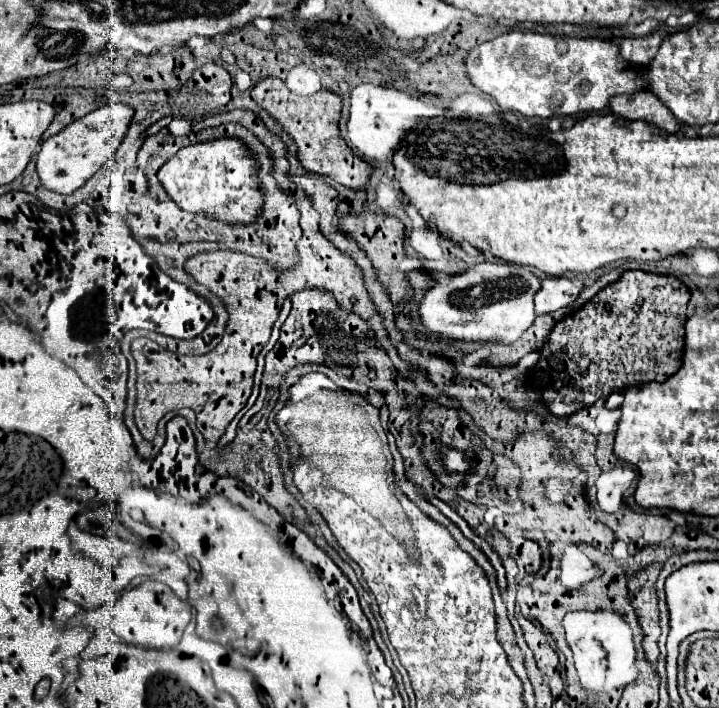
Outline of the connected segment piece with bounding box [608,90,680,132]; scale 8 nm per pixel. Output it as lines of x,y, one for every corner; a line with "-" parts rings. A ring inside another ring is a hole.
646,90
634,92
634,94
622,94
614,96
610,100
610,110
626,120
646,120
648,124
654,124
666,132
678,132
680,124
664,106
660,106
660,100
654,94
648,94

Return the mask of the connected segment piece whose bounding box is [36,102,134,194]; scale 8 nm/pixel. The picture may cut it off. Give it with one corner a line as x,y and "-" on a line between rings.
108,102
100,108
96,108
94,112
70,122
64,130
60,130
58,134
44,140
36,154
36,168
38,168
40,182
48,190
58,192
58,194
72,194
74,190
78,190
118,150
118,146
126,134
126,128
132,120
132,114
134,114
134,110
126,104

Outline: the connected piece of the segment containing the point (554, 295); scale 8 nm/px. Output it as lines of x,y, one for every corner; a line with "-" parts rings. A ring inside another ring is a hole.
548,276
540,282
540,290
534,296
536,314
548,314
558,308
564,308
576,300
580,288
574,286
568,278

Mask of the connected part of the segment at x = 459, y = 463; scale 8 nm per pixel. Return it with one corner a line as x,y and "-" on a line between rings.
442,446
440,452
444,454
444,464
446,464
446,470
448,470
448,472
470,472
470,466
468,466
468,462
464,460
462,452
452,450
452,448
448,448
448,446

